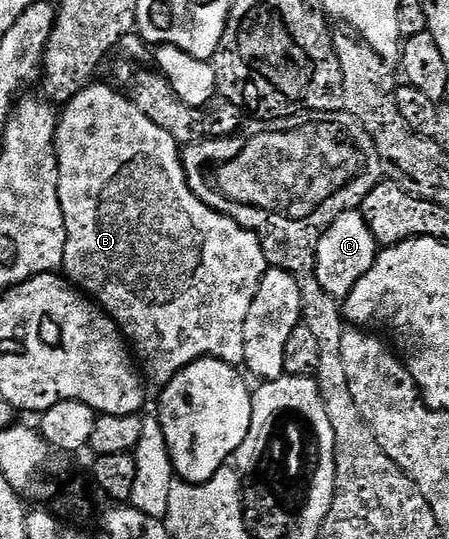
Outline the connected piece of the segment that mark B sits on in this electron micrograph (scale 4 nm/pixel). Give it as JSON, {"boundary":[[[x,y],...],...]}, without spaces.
{"boundary":[[[95,83],[85,86],[68,100],[57,122],[57,189],[67,230],[64,275],[82,293],[92,297],[101,311],[117,323],[139,365],[140,375],[150,385],[164,386],[171,383],[187,365],[204,356],[213,356],[216,360],[225,360],[234,366],[240,365],[244,358],[245,316],[260,290],[260,282],[267,269],[262,238],[256,232],[250,232],[237,224],[231,216],[224,216],[205,205],[189,188],[184,166],[181,164],[182,153],[172,136],[141,113],[128,95],[120,96],[115,89]]]}

